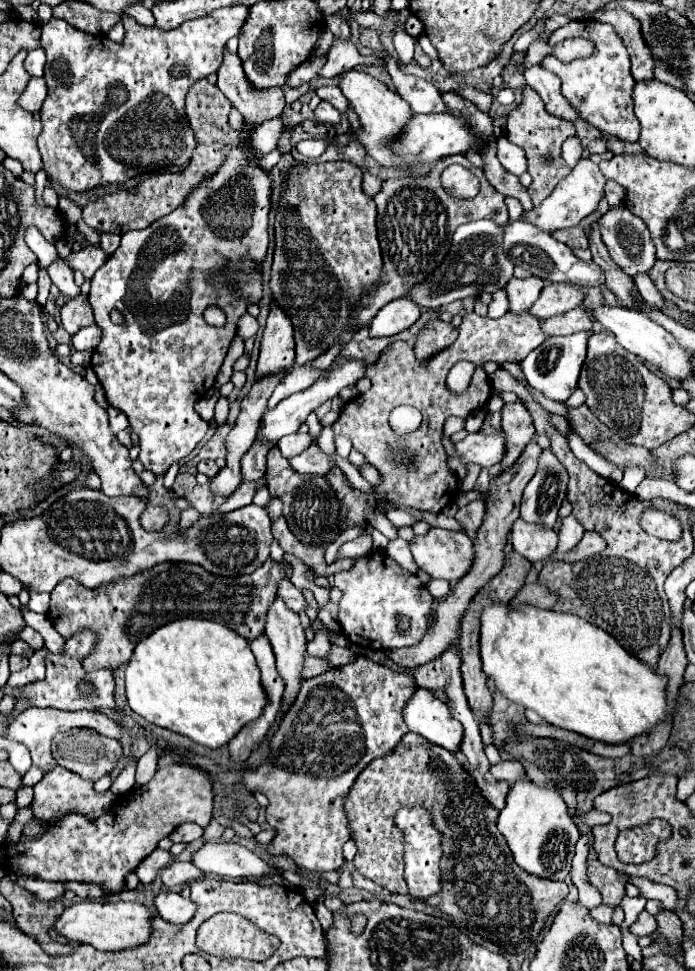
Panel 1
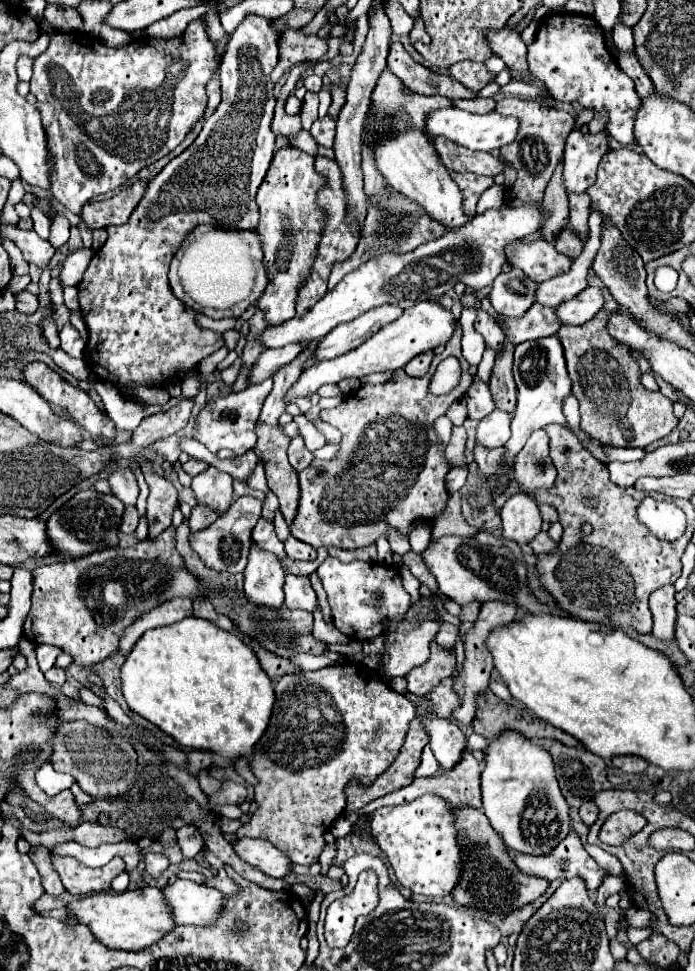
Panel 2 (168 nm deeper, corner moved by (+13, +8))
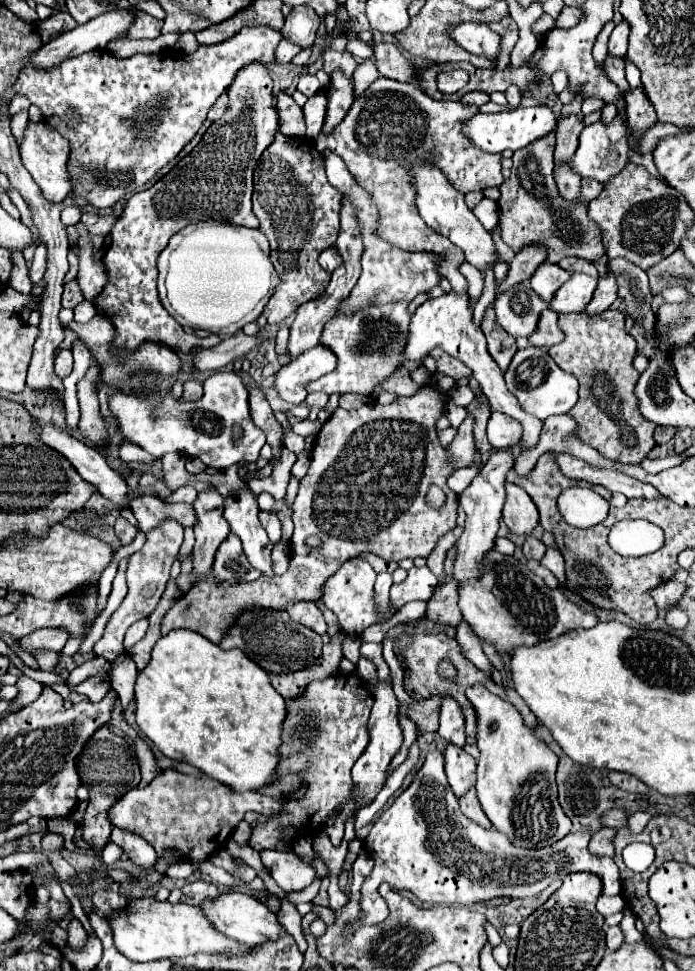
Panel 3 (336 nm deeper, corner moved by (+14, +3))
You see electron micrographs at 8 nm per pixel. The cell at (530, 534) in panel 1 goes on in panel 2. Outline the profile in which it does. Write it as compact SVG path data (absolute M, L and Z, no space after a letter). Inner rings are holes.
M517 492L505 502L501 510L501 520L503 538L515 540L517 544L527 544L541 532L539 504L533 500L533 496L527 496L525 492Z

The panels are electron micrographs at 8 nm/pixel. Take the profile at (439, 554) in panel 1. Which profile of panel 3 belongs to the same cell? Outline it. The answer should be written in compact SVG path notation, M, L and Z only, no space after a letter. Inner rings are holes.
M488 551L478 563L478 569L478 577L458 585L458 607L474 633L494 643L496 649L510 653L518 645L534 645L534 641L560 637L566 631L594 627L598 623L594 613L586 613L570 603L560 589L546 587L546 583L514 555Z

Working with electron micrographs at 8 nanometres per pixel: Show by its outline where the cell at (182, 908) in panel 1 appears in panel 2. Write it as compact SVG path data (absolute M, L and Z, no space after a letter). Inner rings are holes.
M177 880L173 886L163 888L163 892L177 924L209 928L219 920L225 908L225 894L221 890L191 880Z

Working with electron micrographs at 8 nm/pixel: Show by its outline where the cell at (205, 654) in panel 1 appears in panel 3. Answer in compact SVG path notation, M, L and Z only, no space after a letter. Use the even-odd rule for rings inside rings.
M176 629L160 637L152 649L148 665L138 673L136 723L144 735L170 759L198 767L208 777L232 787L234 791L254 791L270 783L276 773L278 745L286 703L270 685L268 673L254 665L240 649L224 651L216 643L190 629Z

